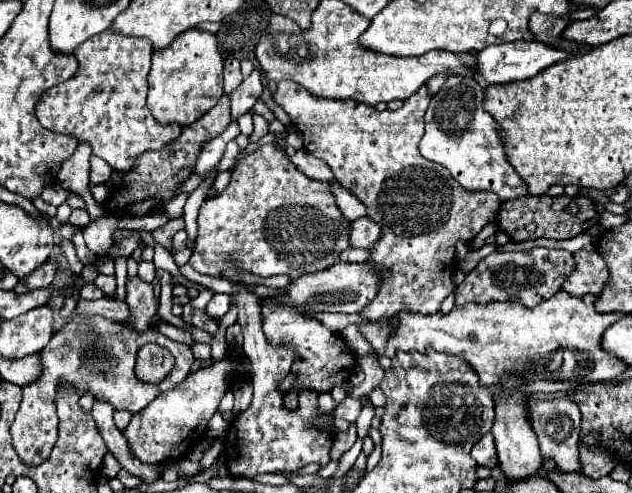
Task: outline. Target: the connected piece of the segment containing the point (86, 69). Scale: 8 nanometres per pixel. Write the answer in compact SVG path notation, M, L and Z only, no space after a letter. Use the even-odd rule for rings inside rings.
M103 31L75 49L79 71L69 81L43 93L37 103L37 119L45 129L75 135L89 141L93 153L105 159L113 169L129 169L139 153L157 151L171 137L179 137L177 125L153 121L147 109L147 73L153 47L139 37L125 37L115 31ZM95 89L99 89L95 93Z

